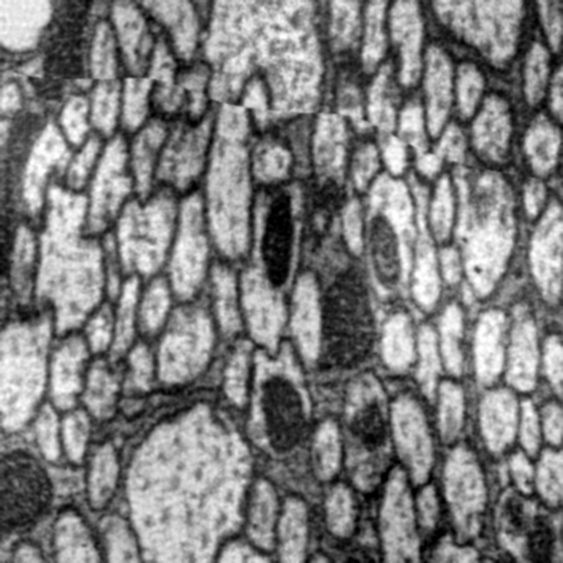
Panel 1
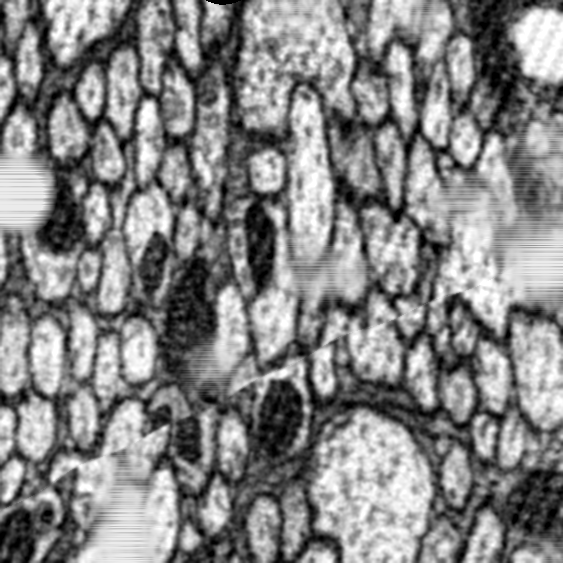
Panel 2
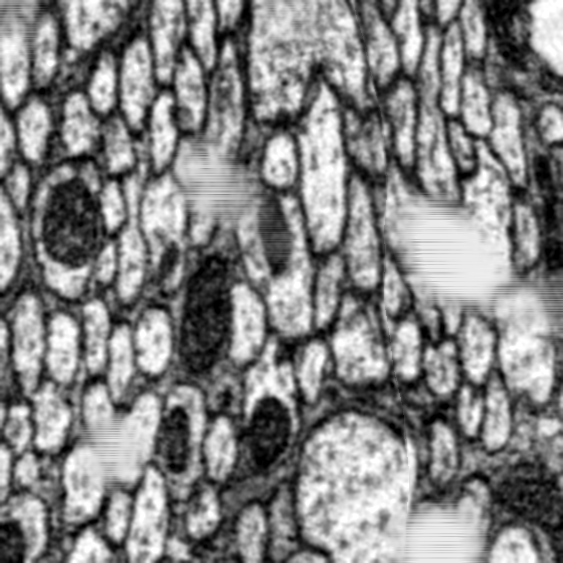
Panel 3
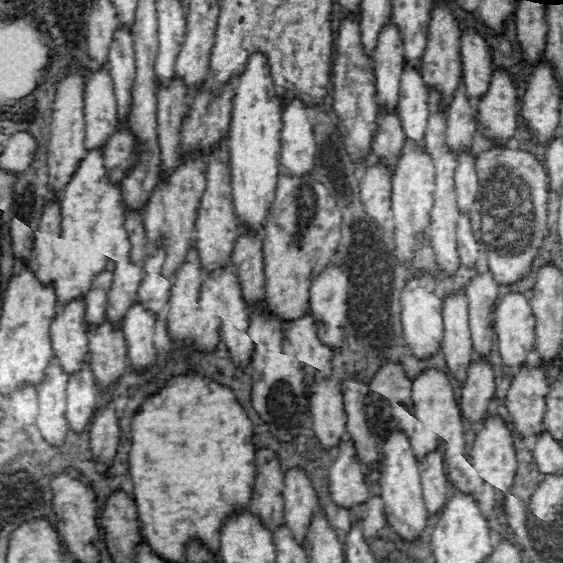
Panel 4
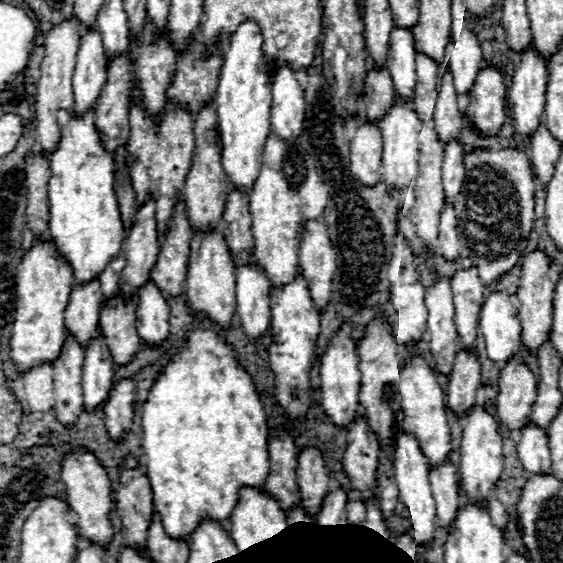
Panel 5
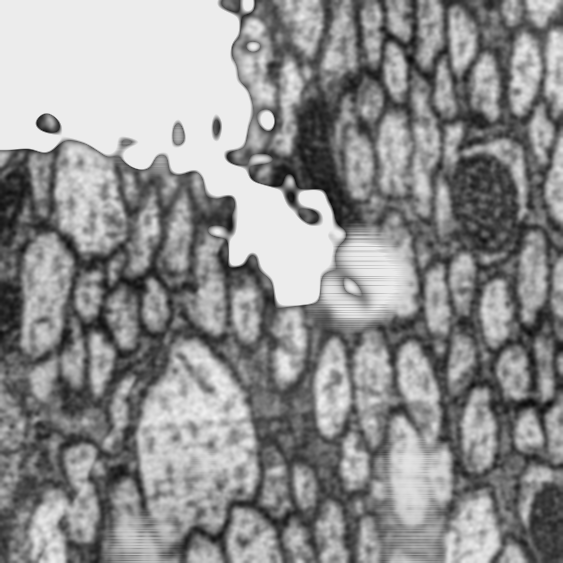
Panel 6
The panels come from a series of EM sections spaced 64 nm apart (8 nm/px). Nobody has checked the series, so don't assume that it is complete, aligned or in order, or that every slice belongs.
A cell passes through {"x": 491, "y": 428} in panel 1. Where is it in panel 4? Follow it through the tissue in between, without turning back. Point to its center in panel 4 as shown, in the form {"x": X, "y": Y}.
{"x": 525, "y": 405}

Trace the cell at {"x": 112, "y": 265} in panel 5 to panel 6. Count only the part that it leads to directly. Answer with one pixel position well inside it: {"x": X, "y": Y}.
{"x": 115, "y": 266}

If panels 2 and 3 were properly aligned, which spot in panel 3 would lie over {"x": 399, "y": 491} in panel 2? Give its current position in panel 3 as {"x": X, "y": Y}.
{"x": 387, "y": 510}

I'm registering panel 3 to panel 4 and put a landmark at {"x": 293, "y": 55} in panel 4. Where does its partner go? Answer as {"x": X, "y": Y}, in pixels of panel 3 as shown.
{"x": 283, "y": 60}

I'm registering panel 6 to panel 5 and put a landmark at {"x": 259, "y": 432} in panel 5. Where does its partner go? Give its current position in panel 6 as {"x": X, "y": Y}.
{"x": 252, "y": 459}

